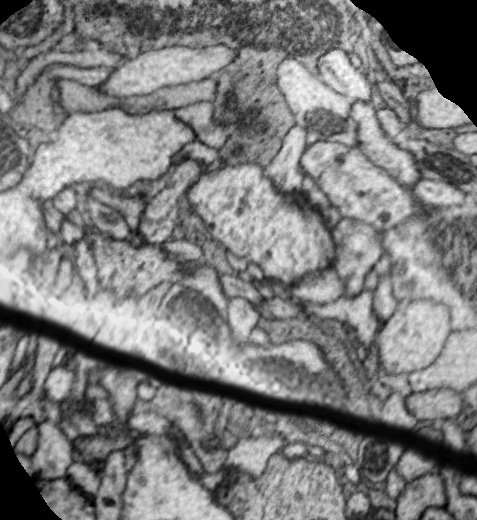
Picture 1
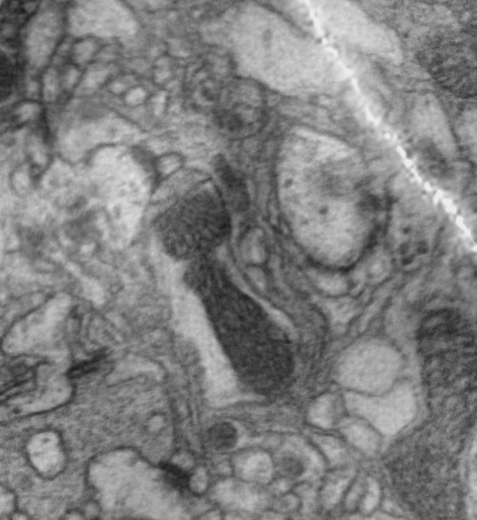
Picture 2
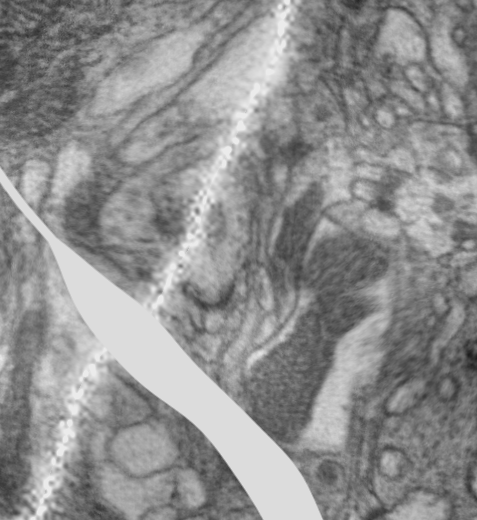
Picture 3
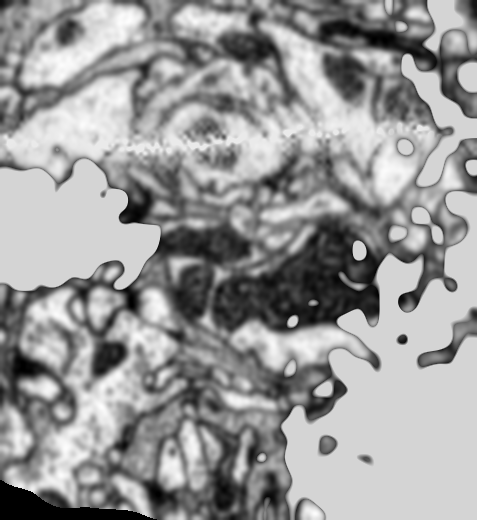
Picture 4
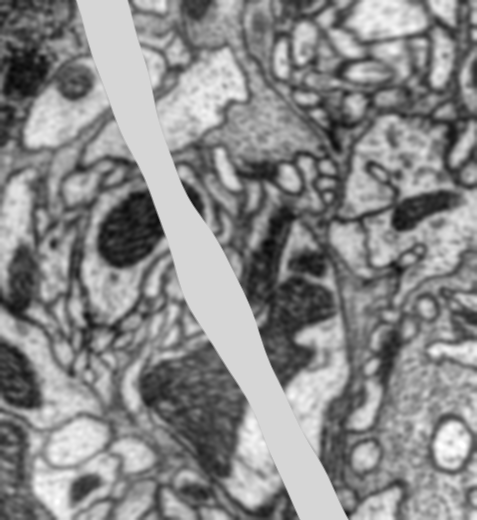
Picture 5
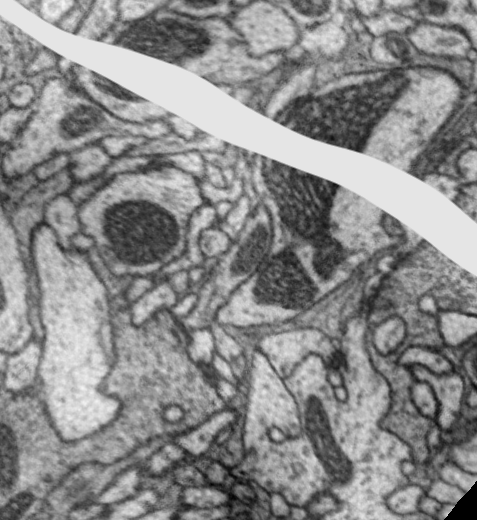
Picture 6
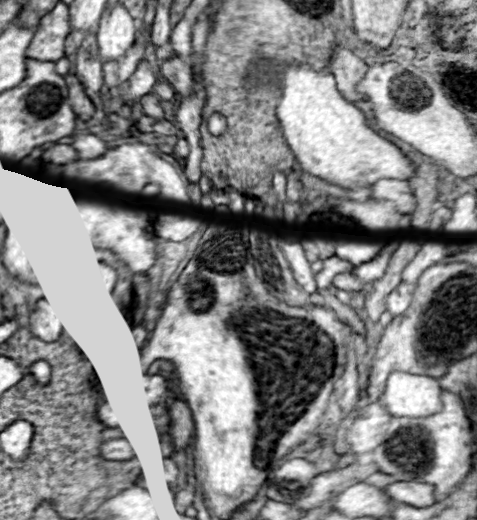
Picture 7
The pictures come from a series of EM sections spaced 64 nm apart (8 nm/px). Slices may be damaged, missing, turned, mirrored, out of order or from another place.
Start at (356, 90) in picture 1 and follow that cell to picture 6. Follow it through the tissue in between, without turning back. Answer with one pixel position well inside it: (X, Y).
(7, 125)

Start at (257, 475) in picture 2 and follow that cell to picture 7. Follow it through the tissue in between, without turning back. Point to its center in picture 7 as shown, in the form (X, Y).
(276, 516)

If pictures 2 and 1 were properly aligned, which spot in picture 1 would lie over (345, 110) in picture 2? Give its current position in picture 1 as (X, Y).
(223, 142)

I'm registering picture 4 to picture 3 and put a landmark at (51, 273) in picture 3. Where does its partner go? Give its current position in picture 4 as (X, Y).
(279, 37)

